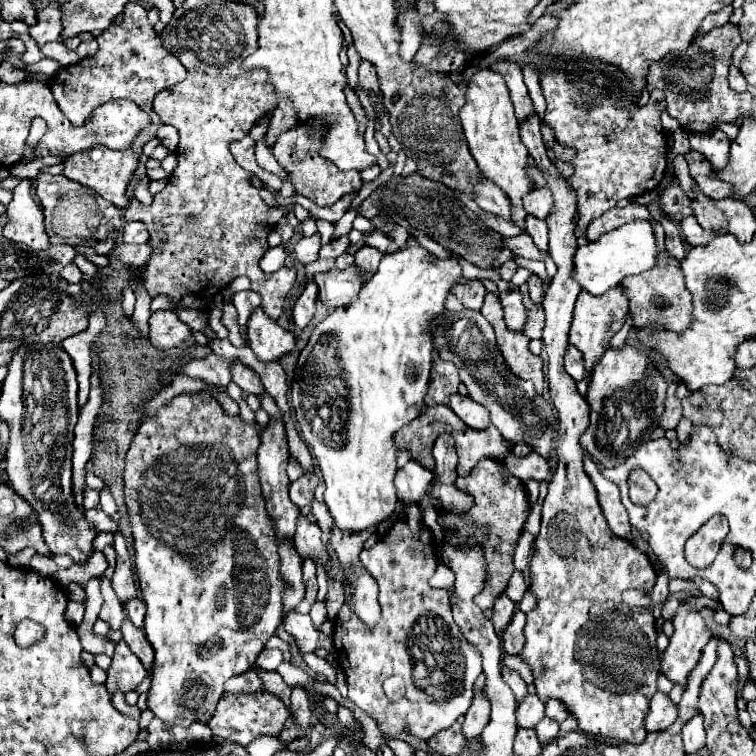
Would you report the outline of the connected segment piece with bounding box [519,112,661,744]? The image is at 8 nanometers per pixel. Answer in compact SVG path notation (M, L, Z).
M535 112L529 122L519 122L521 142L543 172L547 188L553 194L553 210L549 212L547 226L549 254L557 264L557 274L543 300L545 328L541 340L549 356L547 376L551 402L559 412L559 440L555 442L557 468L543 502L541 532L535 538L529 568L529 590L537 596L537 608L527 612L523 630L525 644L519 656L535 674L537 696L543 702L549 698L561 700L579 720L579 730L603 742L637 744L647 736L643 722L649 714L651 696L657 692L661 658L653 612L629 608L623 604L621 596L631 588L649 594L655 586L657 572L645 552L609 530L597 502L597 490L593 490L593 482L583 470L579 436L589 426L589 404L563 366L569 348L567 332L571 314L581 292L581 286L573 282L573 254L577 252L575 194L547 156L539 128L541 120Z

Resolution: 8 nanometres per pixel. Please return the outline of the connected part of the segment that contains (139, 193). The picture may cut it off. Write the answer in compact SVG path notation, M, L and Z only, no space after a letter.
M145 178L137 188L135 188L135 198L143 204L143 206L151 206L151 202L153 202L153 196L149 194L149 190L147 190L147 184L149 184L149 180Z

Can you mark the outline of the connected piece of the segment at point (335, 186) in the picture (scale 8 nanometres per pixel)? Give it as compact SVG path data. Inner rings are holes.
M297 122L293 128L281 134L281 138L277 138L277 144L273 146L273 156L289 172L289 180L293 182L295 192L311 198L319 206L331 206L345 194L359 192L363 186L361 172L337 170L333 162L325 162L325 158L317 156L317 146L321 146L321 126L317 126L317 122L309 122L309 126L301 126L301 122Z

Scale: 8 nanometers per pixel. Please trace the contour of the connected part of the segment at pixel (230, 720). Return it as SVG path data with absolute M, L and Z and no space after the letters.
M253 692L253 694L227 694L223 693L211 720L207 723L213 730L215 736L223 740L237 742L241 746L247 746L251 740L255 740L261 734L275 736L285 728L285 722L289 720L289 710L287 706L271 692Z

